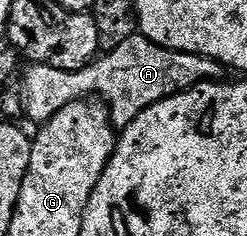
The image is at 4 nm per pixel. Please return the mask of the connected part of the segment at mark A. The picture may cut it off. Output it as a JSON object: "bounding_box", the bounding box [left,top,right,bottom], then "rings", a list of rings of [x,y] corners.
{"bounding_box":[22,34,224,130],"rings":[[[137,34],[126,38],[122,46],[101,55],[95,62],[77,72],[54,70],[45,64],[25,67],[22,72],[24,112],[36,126],[43,126],[50,118],[54,118],[54,114],[58,114],[58,110],[62,110],[62,106],[73,104],[81,98],[95,97],[95,92],[100,91],[99,99],[106,105],[113,125],[122,130],[134,118],[138,118],[142,110],[199,84],[223,81],[224,75],[224,65],[211,60],[209,56],[163,48]]]}

